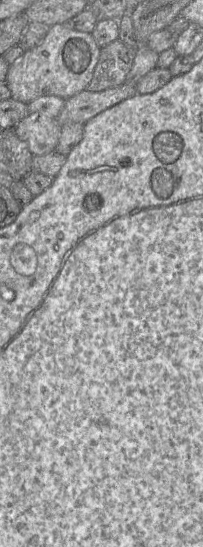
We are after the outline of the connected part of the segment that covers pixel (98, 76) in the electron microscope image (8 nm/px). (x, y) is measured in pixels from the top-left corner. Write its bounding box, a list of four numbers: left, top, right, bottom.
[86,39,134,92]

